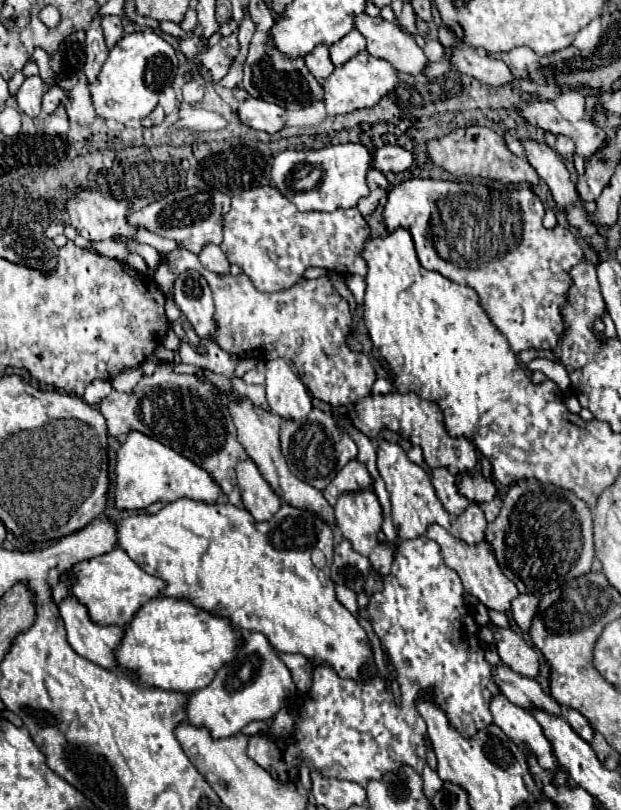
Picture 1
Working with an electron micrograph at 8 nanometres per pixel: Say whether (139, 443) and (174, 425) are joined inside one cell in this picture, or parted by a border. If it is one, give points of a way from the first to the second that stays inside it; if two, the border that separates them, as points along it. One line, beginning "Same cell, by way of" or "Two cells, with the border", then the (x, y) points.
Two cells, with the border (122, 439), (130, 432), (141, 432), (161, 442), (164, 446), (169, 446), (178, 454), (182, 454), (182, 456), (189, 458), (192, 462), (206, 470)

